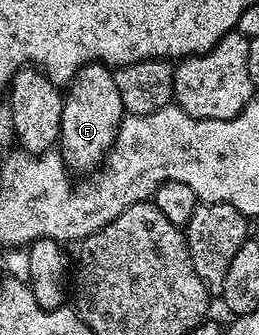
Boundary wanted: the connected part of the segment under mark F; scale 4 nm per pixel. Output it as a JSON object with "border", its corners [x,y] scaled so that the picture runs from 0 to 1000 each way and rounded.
{"border":[[[332,188],[255,251],[236,325],[224,448],[278,516],[347,516],[398,481],[475,370],[467,278],[452,278],[444,215],[405,188]]]}

